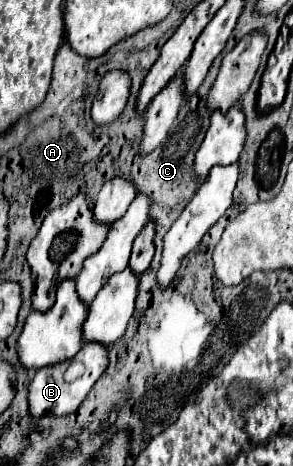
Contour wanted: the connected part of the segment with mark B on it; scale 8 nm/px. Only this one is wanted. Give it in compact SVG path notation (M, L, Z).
M91 341L91 343L85 343L75 357L65 359L63 363L57 363L51 367L37 369L29 385L31 413L35 417L43 417L43 415L67 415L75 411L81 405L81 401L87 397L87 393L91 391L93 383L103 375L107 367L107 355L109 355L107 347Z

